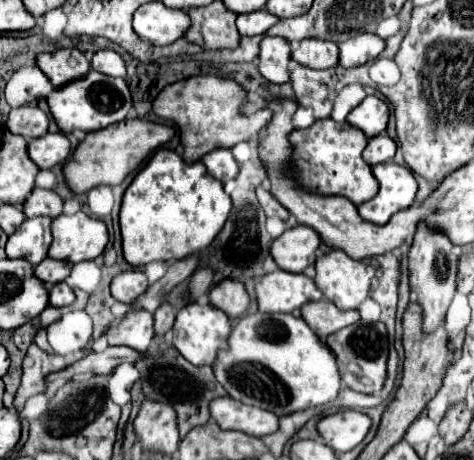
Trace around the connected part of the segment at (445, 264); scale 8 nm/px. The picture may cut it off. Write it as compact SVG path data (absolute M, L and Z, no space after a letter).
M419 224L413 246L409 250L409 288L415 292L415 302L423 310L423 332L429 334L439 328L445 320L445 312L455 294L455 276L457 276L457 252L447 236L439 232L429 232L425 224Z

